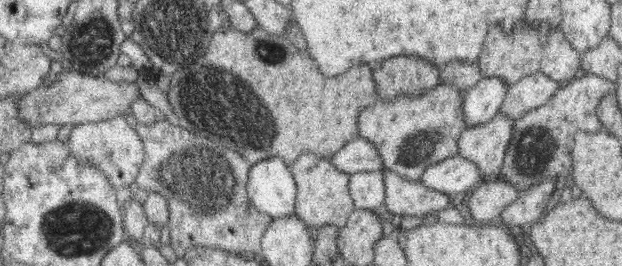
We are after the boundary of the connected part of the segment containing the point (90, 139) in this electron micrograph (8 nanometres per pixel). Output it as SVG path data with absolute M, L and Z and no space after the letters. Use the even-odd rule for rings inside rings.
M121 114L105 121L75 125L65 143L80 162L86 162L105 173L115 190L134 185L145 162L144 143Z

